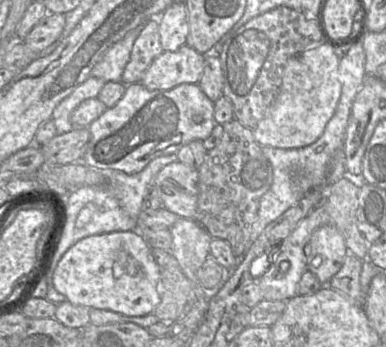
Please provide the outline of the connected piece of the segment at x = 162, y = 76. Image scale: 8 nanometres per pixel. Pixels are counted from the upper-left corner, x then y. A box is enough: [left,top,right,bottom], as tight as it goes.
[140,46,204,91]

